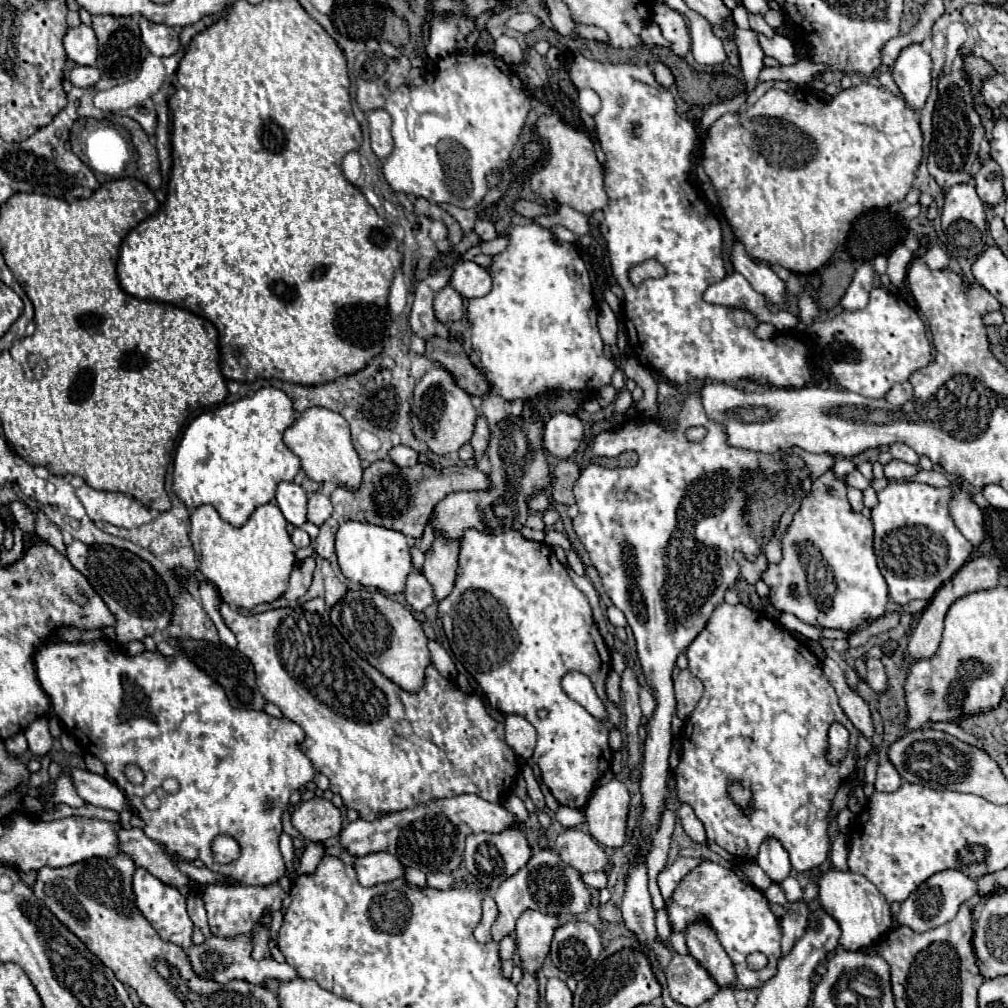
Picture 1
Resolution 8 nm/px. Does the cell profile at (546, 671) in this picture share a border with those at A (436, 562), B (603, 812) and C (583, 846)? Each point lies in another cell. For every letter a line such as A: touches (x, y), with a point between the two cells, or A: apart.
A: touches (455, 575)
B: touches (589, 797)
C: apart

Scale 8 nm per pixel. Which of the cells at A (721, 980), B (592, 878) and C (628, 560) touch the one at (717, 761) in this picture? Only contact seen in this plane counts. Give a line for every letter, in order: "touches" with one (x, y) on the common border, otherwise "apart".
A: apart
B: apart
C: touches (704, 626)

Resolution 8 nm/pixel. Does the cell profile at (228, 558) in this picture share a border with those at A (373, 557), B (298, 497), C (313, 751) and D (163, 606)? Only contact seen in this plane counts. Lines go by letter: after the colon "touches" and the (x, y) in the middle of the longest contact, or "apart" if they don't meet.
A: apart
B: touches (281, 511)
C: touches (233, 607)
D: apart

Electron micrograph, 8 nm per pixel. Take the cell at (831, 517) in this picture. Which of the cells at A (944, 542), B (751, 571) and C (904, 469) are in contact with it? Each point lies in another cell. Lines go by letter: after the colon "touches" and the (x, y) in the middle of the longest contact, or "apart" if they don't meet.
A: touches (876, 558)
B: touches (763, 570)
C: apart

